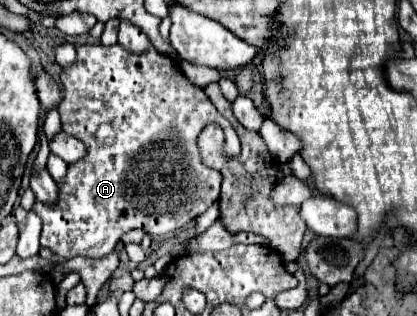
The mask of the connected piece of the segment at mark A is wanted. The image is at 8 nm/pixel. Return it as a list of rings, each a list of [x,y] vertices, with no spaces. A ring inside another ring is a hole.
[[[82,45],[76,47],[76,61],[64,69],[64,101],[60,105],[62,131],[78,137],[88,153],[82,161],[68,165],[66,181],[58,185],[60,195],[54,207],[34,203],[34,211],[42,217],[40,245],[52,249],[60,257],[92,257],[100,259],[114,251],[120,237],[130,229],[144,229],[150,235],[166,235],[182,229],[190,219],[204,213],[218,197],[222,173],[208,169],[200,161],[196,147],[198,133],[206,123],[218,123],[224,129],[224,153],[238,153],[240,139],[212,105],[208,95],[192,85],[180,67],[170,59],[148,49],[142,55],[132,55],[120,45]]]

